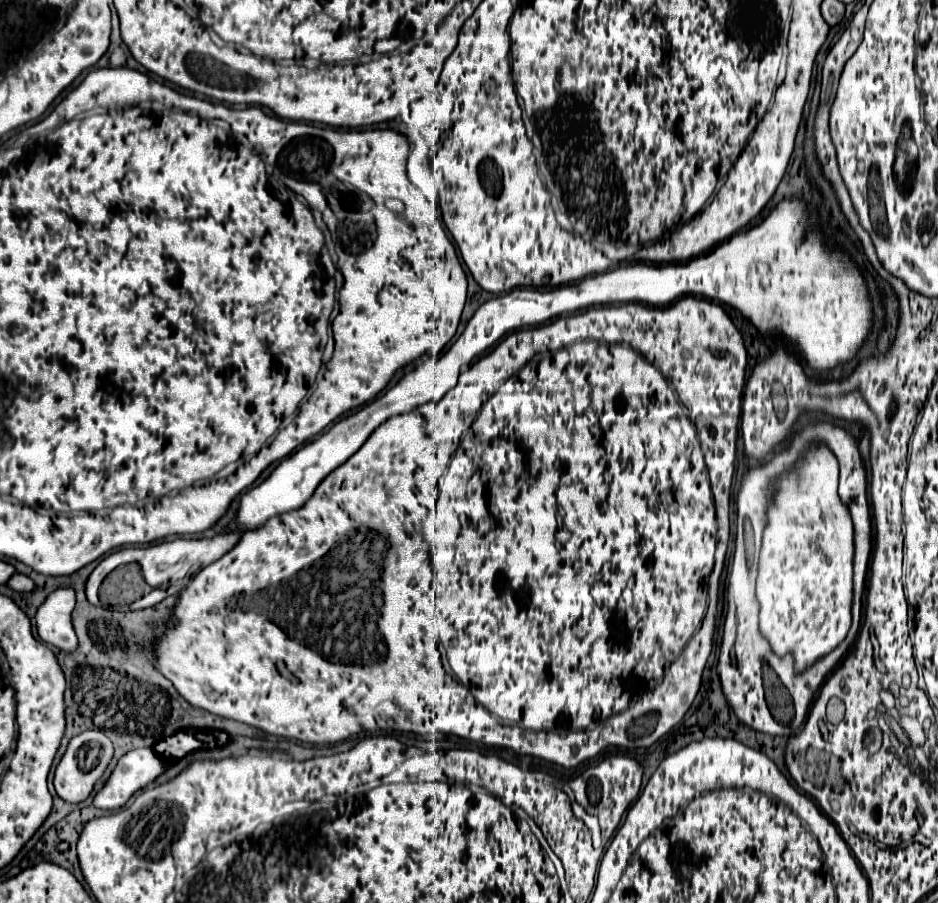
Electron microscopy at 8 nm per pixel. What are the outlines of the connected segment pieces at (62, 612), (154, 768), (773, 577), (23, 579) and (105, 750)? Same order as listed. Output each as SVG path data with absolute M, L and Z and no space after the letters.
M62 588L56 590L48 596L48 600L38 608L36 614L36 626L38 626L38 634L40 638L50 644L50 646L58 646L62 650L76 650L76 634L70 622L70 614L74 610L74 590L70 588Z
M150 748L132 750L120 758L106 786L96 794L94 806L102 810L118 810L130 800L134 792L146 788L166 770L168 760L162 760L158 752Z
M820 444L820 446L812 448L812 450L808 450L806 458L796 464L794 472L786 472L776 482L776 504L772 504L772 508L768 512L768 526L764 530L764 542L762 542L759 557L756 596L758 596L758 602L760 602L760 632L768 638L772 650L778 656L784 656L788 652L794 654L796 670L804 670L804 668L812 666L818 658L832 652L846 638L846 634L850 630L850 624L852 624L852 616L850 616L850 606L852 606L852 560L854 560L854 528L852 528L848 508L838 498L838 460L824 444Z
M14 574L14 576L10 578L8 586L10 586L12 590L18 590L18 592L32 592L32 590L36 588L34 582L32 582L28 576L24 576L24 574Z
M86 730L80 736L74 736L68 744L68 750L66 750L62 762L56 768L56 774L54 774L54 788L56 788L58 796L66 802L72 802L72 804L84 802L92 794L96 782L106 772L112 756L114 756L114 746L104 732Z

